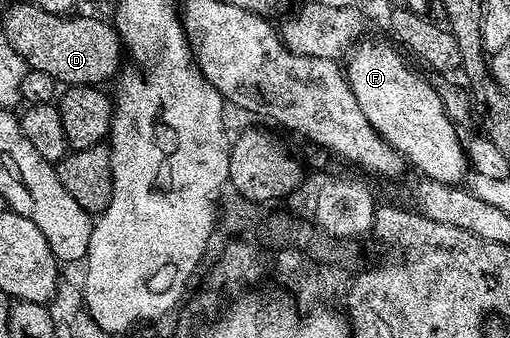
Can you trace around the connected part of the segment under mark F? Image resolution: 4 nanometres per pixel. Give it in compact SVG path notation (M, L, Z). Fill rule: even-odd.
M360 40L359 44L351 50L345 61L347 82L353 91L353 95L357 95L357 103L361 103L361 111L365 111L365 119L369 119L371 126L402 157L410 162L410 164L412 161L423 172L422 176L426 180L440 181L449 186L458 186L462 182L459 180L462 179L463 172L465 172L465 177L469 169L465 145L462 140L459 142L460 130L449 119L449 115L441 103L439 93L436 91L434 84L430 80L427 82L425 78L419 77L417 70L410 69L407 66L408 58L394 44L391 44L391 46L386 45L383 41L367 40Z

